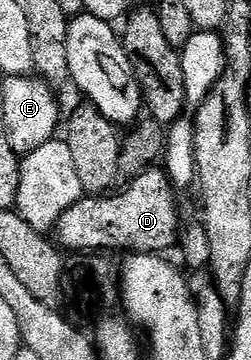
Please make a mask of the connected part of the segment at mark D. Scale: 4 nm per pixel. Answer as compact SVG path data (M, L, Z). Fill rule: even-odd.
M153 166L140 176L133 176L126 185L128 189L121 196L104 194L97 198L88 194L70 206L54 229L59 247L64 250L69 248L72 252L84 252L89 248L92 254L112 250L108 248L125 248L128 254L164 254L167 248L175 249L178 244L177 193L167 173Z

